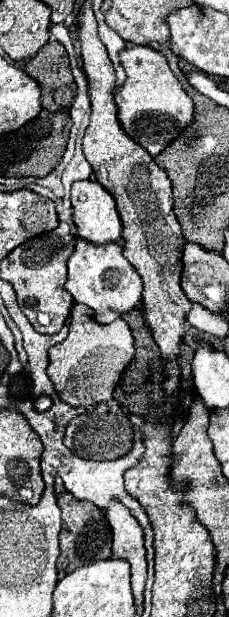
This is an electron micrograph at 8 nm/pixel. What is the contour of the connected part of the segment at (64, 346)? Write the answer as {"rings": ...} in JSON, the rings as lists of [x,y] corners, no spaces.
{"rings":[[[74,304],[70,314],[70,332],[66,340],[48,350],[50,364],[48,376],[62,402],[70,406],[96,406],[112,398],[116,384],[122,378],[124,368],[134,358],[134,338],[128,324],[118,318],[110,324],[98,324],[84,304]]]}

